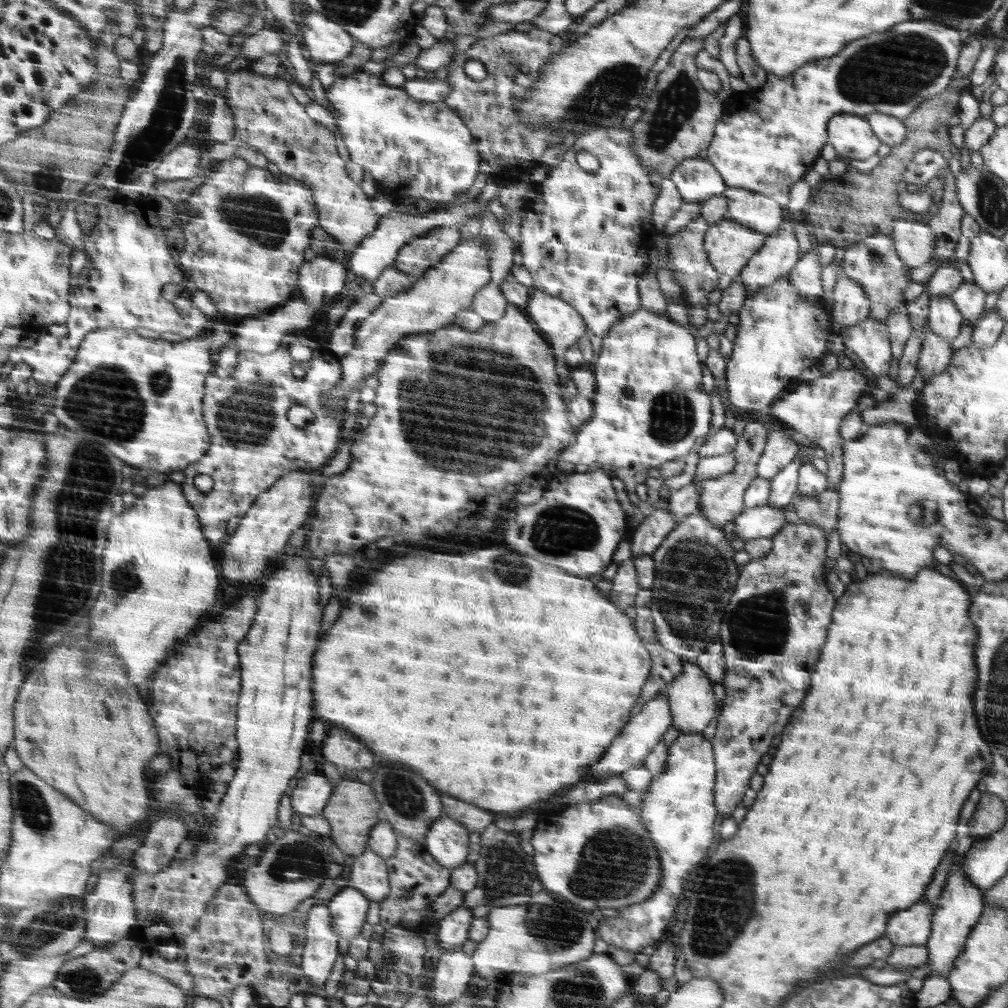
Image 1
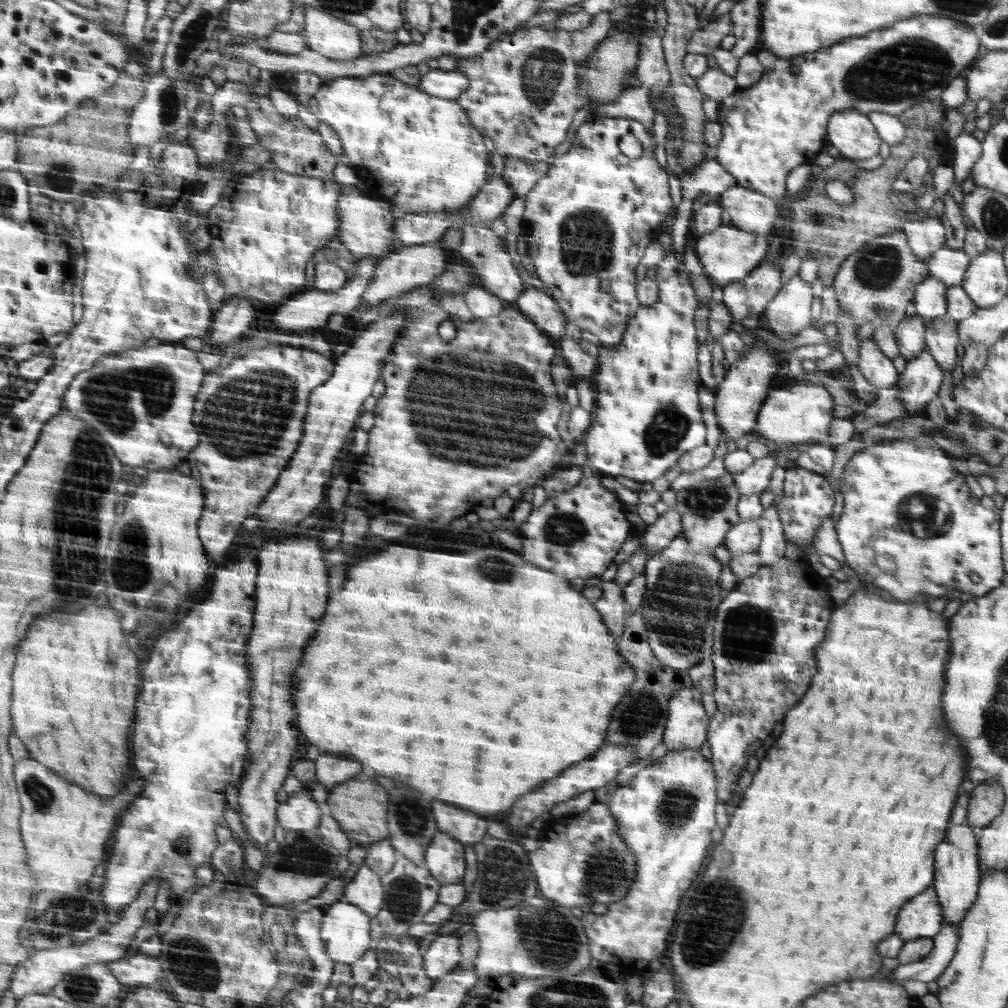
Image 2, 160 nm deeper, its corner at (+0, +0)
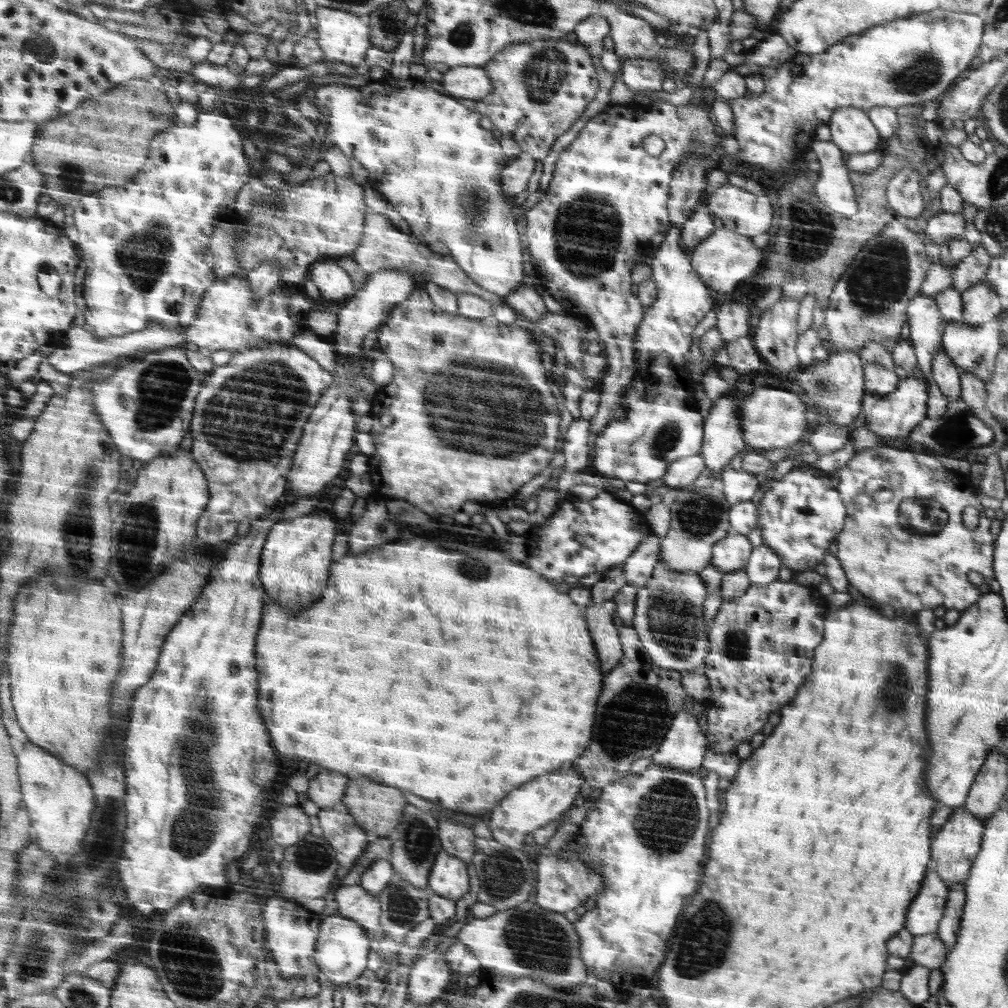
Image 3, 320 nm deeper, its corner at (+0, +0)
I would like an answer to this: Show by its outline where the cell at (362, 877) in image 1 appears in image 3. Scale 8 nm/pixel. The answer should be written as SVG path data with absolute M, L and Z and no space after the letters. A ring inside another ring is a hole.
M360 884L354 886L341 885L335 891L338 913L360 924L370 939L384 936L381 927L381 901L372 893L366 892Z

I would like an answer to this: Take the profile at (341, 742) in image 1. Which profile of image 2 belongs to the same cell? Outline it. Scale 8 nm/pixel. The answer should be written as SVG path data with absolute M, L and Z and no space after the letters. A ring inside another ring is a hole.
M320 754L315 760L316 780L326 786L328 791L331 791L338 784L352 779L352 776L358 772L362 772L362 766L354 760L348 760L348 758Z

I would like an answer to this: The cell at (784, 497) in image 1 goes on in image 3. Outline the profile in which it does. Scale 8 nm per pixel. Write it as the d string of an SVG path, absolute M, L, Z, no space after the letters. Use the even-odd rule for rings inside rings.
M765 544L754 548L745 571L750 584L770 584L778 579L780 559Z

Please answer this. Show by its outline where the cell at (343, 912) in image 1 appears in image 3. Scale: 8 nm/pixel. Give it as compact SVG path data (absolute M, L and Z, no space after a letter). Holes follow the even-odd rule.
M333 914L322 919L321 935L318 936L315 952L315 960L321 974L332 980L335 986L340 986L342 990L345 990L349 982L356 980L367 970L370 941L365 929L349 918Z

